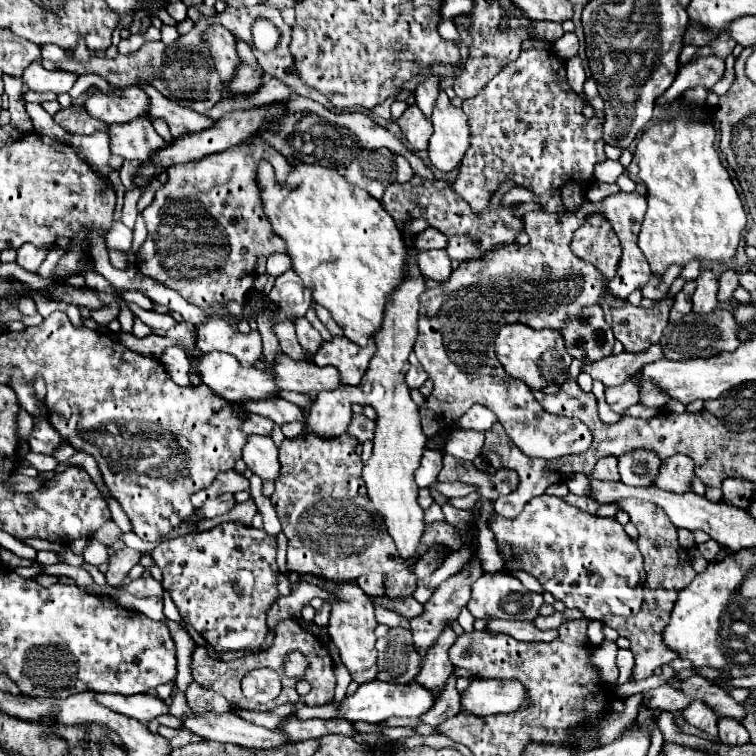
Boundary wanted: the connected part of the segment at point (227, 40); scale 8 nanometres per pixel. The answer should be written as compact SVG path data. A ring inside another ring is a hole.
M214 22L206 30L204 38L210 44L210 54L214 58L214 66L218 70L222 82L224 84L232 82L232 78L236 76L236 70L238 70L238 66L242 62L238 52L236 52L236 38L224 26L214 24Z

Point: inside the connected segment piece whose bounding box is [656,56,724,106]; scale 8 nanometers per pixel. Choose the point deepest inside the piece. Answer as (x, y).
(706, 71)

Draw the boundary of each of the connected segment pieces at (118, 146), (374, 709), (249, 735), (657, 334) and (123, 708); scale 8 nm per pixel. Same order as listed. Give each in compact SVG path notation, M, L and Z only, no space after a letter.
M136 118L126 126L110 126L110 148L112 154L122 156L124 160L150 162L152 154L170 146L162 140L150 124L150 118Z
M372 680L370 684L360 684L358 690L336 706L336 718L348 722L382 722L390 716L422 716L428 708L432 708L436 698L416 682L412 684L388 684L380 680Z
M192 714L182 720L188 730L202 736L204 740L216 740L224 744L236 744L244 748L278 748L288 744L288 736L282 730L266 730L252 722L242 720L240 716L226 714Z
M666 296L654 308L636 308L630 302L610 302L604 306L604 318L610 324L616 340L624 344L628 352L642 352L662 338L662 330L668 324L668 312L672 298Z
M98 694L98 702L102 706L126 714L138 722L152 722L158 716L170 714L170 706L160 700L158 696L150 694L134 694L134 696L120 696L120 694Z

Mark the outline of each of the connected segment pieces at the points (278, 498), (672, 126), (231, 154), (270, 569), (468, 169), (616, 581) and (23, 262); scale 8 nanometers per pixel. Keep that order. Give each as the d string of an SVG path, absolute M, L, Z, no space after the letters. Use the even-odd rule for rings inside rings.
M310 432L282 442L282 468L270 502L288 538L286 566L290 572L356 580L368 572L402 570L394 540L386 534L374 506L370 506L356 444L358 440L350 434L322 438Z
M676 118L672 122L654 124L638 142L634 158L628 166L634 182L646 184L648 212L638 236L638 246L654 274L664 276L672 264L686 266L692 260L698 262L724 262L724 258L734 258L736 248L746 226L746 212L738 198L738 192L730 180L728 170L722 166L720 156L714 148L714 128L708 124L696 124L688 118Z
M258 140L258 144L252 146L234 146L230 150L210 154L202 160L180 164L180 166L170 166L168 168L168 180L166 184L156 192L152 204L144 208L144 220L148 226L148 238L140 246L136 254L136 264L138 270L144 276L150 276L168 288L176 290L184 300L190 304L202 308L204 312L210 314L210 320L200 324L196 328L196 344L204 352L226 352L238 358L242 366L252 366L256 360L262 358L262 338L258 330L250 330L248 334L242 334L238 330L238 324L226 322L226 304L228 302L246 302L254 278L256 278L256 262L260 256L270 256L274 252L286 252L286 242L274 234L268 216L264 214L262 206L262 192L258 186L258 164L266 160L272 164L276 180L280 184L286 182L288 174L294 168L294 162L284 158L278 150L270 148L266 142ZM212 304L220 304L222 308L214 310Z
M222 522L210 530L178 536L160 542L152 552L152 560L162 570L162 586L176 604L182 620L192 626L202 638L218 652L230 650L254 650L260 648L268 634L266 612L280 598L278 592L278 564L276 564L278 542L266 530L258 530L240 522Z
M522 50L478 98L462 104L470 126L470 148L462 158L454 190L470 202L472 210L486 210L498 184L514 180L532 190L548 212L576 210L594 182L594 166L606 160L602 122L586 120L582 108L582 98L566 82L566 62L560 56L546 50Z
M542 494L530 500L518 518L504 518L500 514L494 514L488 526L496 536L496 544L504 560L506 572L524 570L532 574L556 600L562 600L566 608L580 610L588 620L604 620L604 616L608 614L630 618L636 616L642 608L642 588L646 580L646 572L642 568L644 560L636 542L632 542L614 518L592 516L580 508L566 504L556 496Z
M24 244L24 246L20 246L20 250L18 250L18 258L16 258L16 262L24 268L24 270L28 270L28 272L36 272L38 268L40 268L40 264L42 264L42 260L46 258L46 250L38 250L34 244Z

